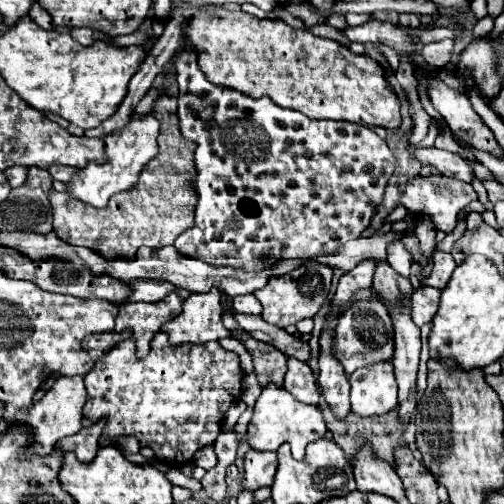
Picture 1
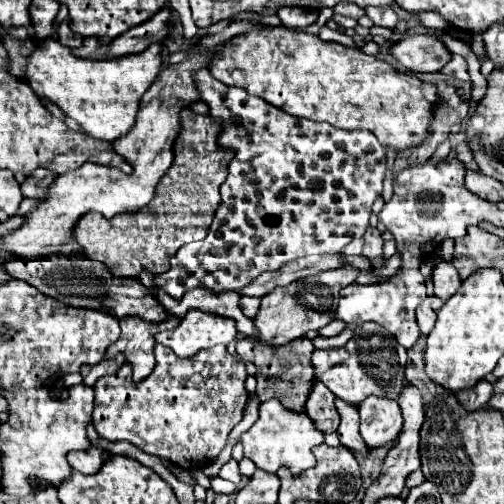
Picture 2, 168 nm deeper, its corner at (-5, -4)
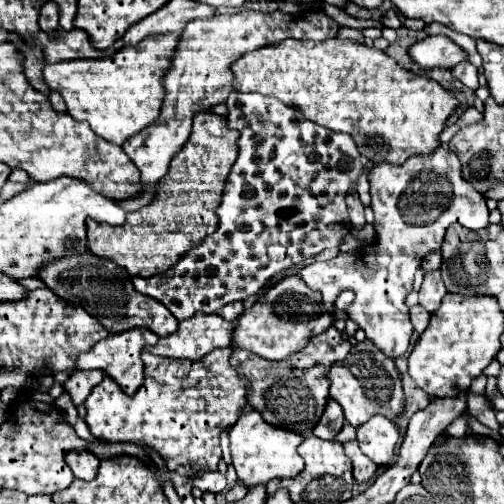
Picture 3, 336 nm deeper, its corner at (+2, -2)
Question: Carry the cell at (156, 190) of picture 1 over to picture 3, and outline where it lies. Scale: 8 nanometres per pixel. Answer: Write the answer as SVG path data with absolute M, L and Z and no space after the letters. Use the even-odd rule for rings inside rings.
M210 111L198 113L188 141L172 159L164 179L156 185L154 201L130 213L128 223L118 227L88 219L88 249L98 257L116 261L130 277L152 277L166 271L192 243L200 243L204 235L216 229L214 209L220 203L226 175L238 155L236 139L238 135L224 127L224 117Z

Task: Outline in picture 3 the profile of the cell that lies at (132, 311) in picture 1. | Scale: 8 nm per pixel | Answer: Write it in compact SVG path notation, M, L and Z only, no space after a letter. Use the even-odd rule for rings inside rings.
M134 327L124 333L110 333L106 339L96 343L92 351L80 353L76 367L78 369L104 369L104 373L110 375L128 395L134 395L144 379L144 363L140 359L140 353L144 347L156 343L158 339L160 337L156 333L150 333L148 329L142 329L142 327Z

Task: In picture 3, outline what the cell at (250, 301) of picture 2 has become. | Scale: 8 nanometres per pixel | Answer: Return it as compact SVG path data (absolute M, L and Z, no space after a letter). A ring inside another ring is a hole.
M234 301L234 303L226 305L224 309L220 309L220 315L222 315L222 317L226 317L226 319L230 319L230 321L234 321L234 319L238 319L238 317L240 317L240 313L242 313L242 311L244 311L242 303L240 303L240 301Z

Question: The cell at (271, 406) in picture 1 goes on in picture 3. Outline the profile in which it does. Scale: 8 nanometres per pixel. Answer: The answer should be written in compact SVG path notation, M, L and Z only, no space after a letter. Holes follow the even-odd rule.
M250 411L240 417L230 429L230 451L232 465L238 477L246 483L246 487L254 487L258 483L268 483L270 479L294 479L304 469L304 459L298 455L298 445L304 441L296 431L288 431L282 427L274 427L262 419L258 411Z

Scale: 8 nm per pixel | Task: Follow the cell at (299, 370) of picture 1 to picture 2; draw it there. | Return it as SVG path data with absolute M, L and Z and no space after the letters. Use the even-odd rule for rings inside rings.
M317 381L313 385L313 391L307 399L305 407L307 415L315 421L315 427L321 433L335 433L339 427L339 413L335 409L335 395L321 383Z

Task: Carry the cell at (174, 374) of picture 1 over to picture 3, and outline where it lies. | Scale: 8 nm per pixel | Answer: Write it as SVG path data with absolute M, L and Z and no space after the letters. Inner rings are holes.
M230 347L210 351L198 361L190 359L170 359L170 357L160 357L152 355L148 351L142 353L144 363L144 381L142 387L134 395L126 395L120 391L120 385L116 385L114 379L108 375L98 383L90 397L86 399L84 407L88 411L86 423L88 429L92 431L94 437L104 439L104 441L130 441L136 445L148 445L160 457L166 461L166 467L172 471L178 471L180 475L194 477L200 471L216 471L220 461L222 461L222 451L220 451L220 429L232 427L238 419L240 409L246 405L246 389L238 381L238 373L230 365Z

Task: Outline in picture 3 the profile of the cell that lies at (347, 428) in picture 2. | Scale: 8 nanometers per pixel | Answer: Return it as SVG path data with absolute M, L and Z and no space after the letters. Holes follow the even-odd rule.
M354 439L354 441L346 441L346 443L342 443L342 445L344 445L346 455L350 457L350 461L352 461L352 465L354 465L354 479L356 479L358 483L372 479L372 475L376 473L378 467L376 467L376 463L372 463L372 461L360 451L358 441L356 441L356 439Z

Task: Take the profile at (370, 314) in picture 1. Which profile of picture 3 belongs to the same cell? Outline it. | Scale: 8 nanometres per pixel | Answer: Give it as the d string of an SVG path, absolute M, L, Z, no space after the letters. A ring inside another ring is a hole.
M370 339L356 343L356 349L352 349L344 361L332 363L328 371L328 381L330 381L330 397L340 403L340 407L344 409L344 417L352 427L360 427L360 423L366 423L366 419L376 413L388 415L388 419L398 421L404 409L402 381L396 363L392 357L380 351ZM352 365L356 365L356 375L352 373Z

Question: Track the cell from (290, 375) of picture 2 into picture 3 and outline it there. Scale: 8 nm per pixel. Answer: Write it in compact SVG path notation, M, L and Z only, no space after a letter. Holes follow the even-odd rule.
M330 327L326 333L316 335L308 341L308 345L300 351L296 351L292 357L282 361L268 361L260 359L258 355L252 355L244 349L232 351L232 367L246 375L250 379L248 389L248 403L262 413L264 421L276 427L294 429L298 433L306 433L318 423L322 411L324 411L324 399L328 399L328 367L334 361L340 361L350 351L350 341L346 341L338 329Z

